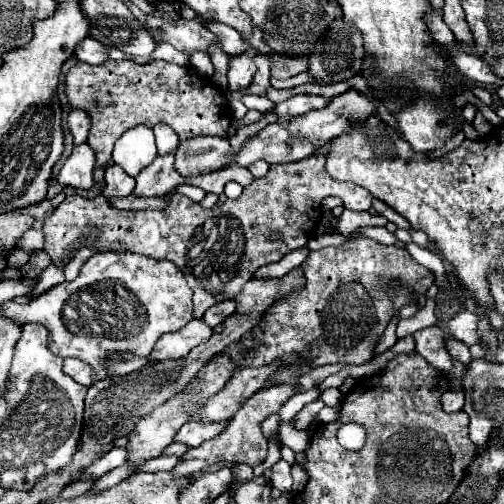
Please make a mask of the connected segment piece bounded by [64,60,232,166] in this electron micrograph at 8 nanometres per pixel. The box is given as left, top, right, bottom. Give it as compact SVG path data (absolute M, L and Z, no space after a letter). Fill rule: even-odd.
M108 60L100 66L90 66L84 62L78 62L72 66L66 74L66 96L72 104L72 108L86 110L92 118L92 130L88 136L88 144L96 150L96 164L104 166L108 164L112 156L114 142L130 128L134 126L146 126L154 128L156 124L168 124L180 140L188 140L190 136L220 136L228 138L228 128L232 122L232 108L228 104L228 98L218 90L212 82L202 78L194 68L182 68L178 64L170 64L164 60L156 60L150 64L138 64L132 60Z

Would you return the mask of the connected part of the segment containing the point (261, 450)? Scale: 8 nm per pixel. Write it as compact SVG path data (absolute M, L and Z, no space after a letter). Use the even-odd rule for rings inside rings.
M278 384L274 388L264 388L264 390L256 392L252 398L248 398L244 402L244 406L228 422L228 428L222 434L218 434L212 440L202 442L198 448L188 450L172 472L178 474L178 476L190 476L190 474L200 474L206 466L212 466L212 464L238 464L238 462L244 462L244 464L256 468L258 464L262 464L266 460L266 454L268 454L268 440L264 438L264 434L260 430L260 424L270 414L278 412L288 402L288 398L296 392L298 392L298 388L290 386L290 384Z

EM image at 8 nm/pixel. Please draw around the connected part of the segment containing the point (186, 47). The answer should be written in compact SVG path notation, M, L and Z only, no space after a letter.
M154 12L148 16L150 26L158 26L160 32L154 36L156 42L164 40L172 44L176 50L184 52L186 56L192 54L192 50L206 50L212 42L218 42L218 38L206 30L198 20L184 20L180 18L176 26L162 20L162 12Z

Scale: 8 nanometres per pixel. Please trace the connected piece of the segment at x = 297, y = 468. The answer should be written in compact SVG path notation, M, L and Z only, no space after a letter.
M294 464L292 466L292 494L298 494L298 492L302 492L306 486L306 470L300 466L300 464Z

